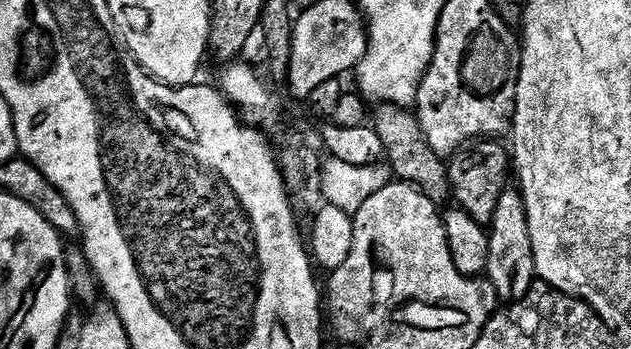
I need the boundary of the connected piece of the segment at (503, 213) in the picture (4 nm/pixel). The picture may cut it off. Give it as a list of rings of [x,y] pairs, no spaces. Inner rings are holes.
[[[513,189],[504,190],[498,201],[494,219],[489,225],[489,260],[487,275],[505,303],[524,300],[535,283],[537,274],[532,253],[532,240],[529,239],[527,213],[524,211],[522,194]]]

